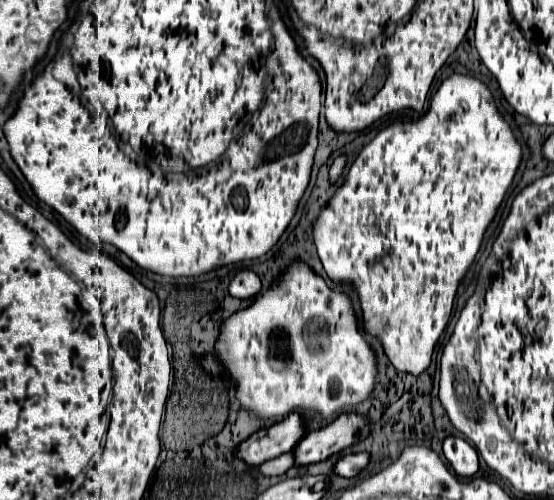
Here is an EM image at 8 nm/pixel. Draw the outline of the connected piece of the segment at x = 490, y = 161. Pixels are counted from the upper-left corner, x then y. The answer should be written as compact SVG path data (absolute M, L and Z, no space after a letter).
M452 75L438 87L434 97L430 99L430 109L420 119L416 121L400 119L389 123L388 127L382 129L362 149L358 159L352 163L344 185L338 187L338 191L335 191L329 203L324 207L324 211L320 213L320 219L314 225L314 243L318 247L318 255L324 265L324 271L334 283L348 283L354 287L354 291L358 293L358 301L360 301L362 327L368 335L378 337L382 341L384 353L388 355L388 359L396 367L396 371L420 377L430 367L434 347L450 321L458 285L462 283L468 269L472 267L476 253L480 251L484 231L488 229L494 215L498 213L498 207L502 205L502 201L512 185L512 179L520 167L520 161L522 161L522 145L516 139L516 135L512 133L510 125L500 115L490 89L476 77Z

